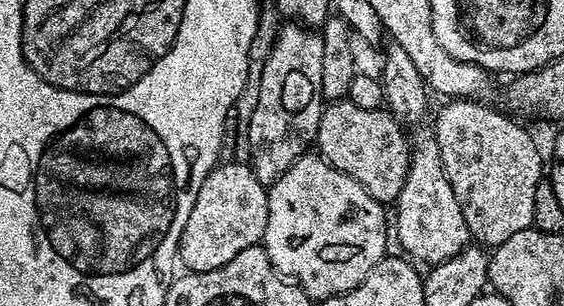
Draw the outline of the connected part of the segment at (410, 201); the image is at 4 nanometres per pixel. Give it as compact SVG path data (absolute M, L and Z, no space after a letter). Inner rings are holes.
M393 41L387 42L382 60L382 97L390 114L409 128L411 149L406 184L404 189L400 189L396 200L398 220L395 223L393 220L392 227L393 230L394 227L398 230L398 243L407 251L403 252L411 260L419 264L426 263L425 265L443 263L456 257L456 253L460 253L465 247L471 246L472 240L468 225L464 221L464 213L460 213L460 201L456 201L456 193L452 193L452 185L448 185L434 128L426 119L428 88L420 77L420 72L416 70L416 65L412 65L408 53L404 53L400 45ZM425 119L426 123L422 123Z

